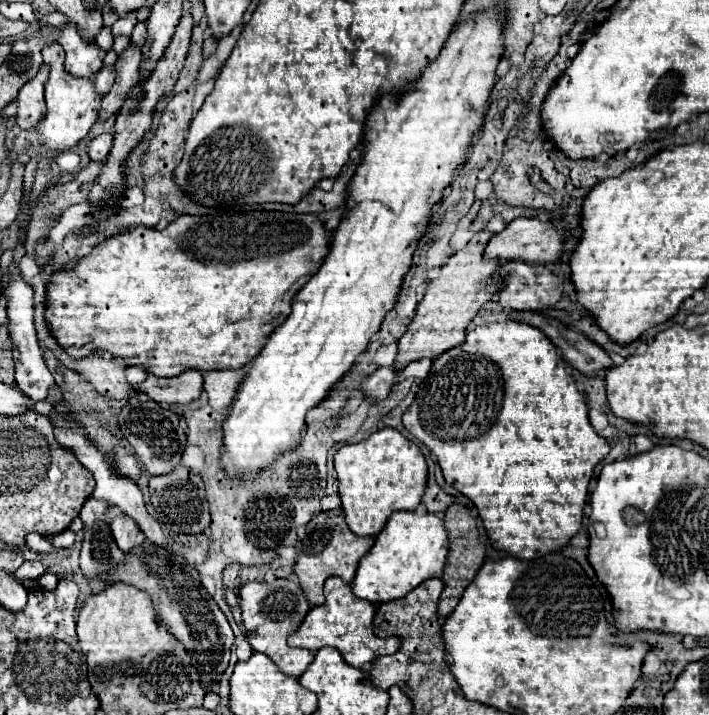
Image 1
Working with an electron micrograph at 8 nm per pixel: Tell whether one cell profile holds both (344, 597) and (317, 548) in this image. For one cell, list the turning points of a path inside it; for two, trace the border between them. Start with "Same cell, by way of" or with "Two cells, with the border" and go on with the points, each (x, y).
Two cells, with the border (311, 607), (324, 604), (323, 587), (328, 578), (337, 576), (350, 585)

